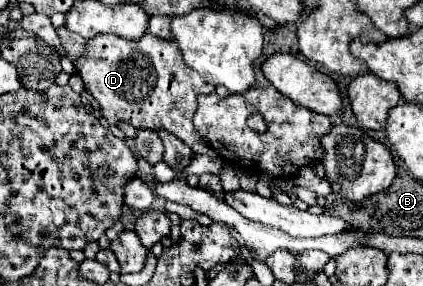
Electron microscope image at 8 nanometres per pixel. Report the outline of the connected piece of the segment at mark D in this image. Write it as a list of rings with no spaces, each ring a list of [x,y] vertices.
[[[100,34],[88,42],[88,52],[80,60],[76,60],[74,66],[78,76],[84,80],[84,88],[88,88],[88,92],[100,104],[100,112],[108,120],[108,124],[128,122],[138,130],[164,128],[168,132],[174,132],[182,142],[186,142],[194,154],[206,154],[210,150],[210,146],[200,140],[200,136],[196,136],[192,118],[196,112],[196,96],[214,92],[214,86],[204,82],[192,68],[188,68],[188,64],[184,64],[180,52],[176,52],[176,44],[160,40],[152,34],[144,34],[140,40],[126,40],[112,34]]]

